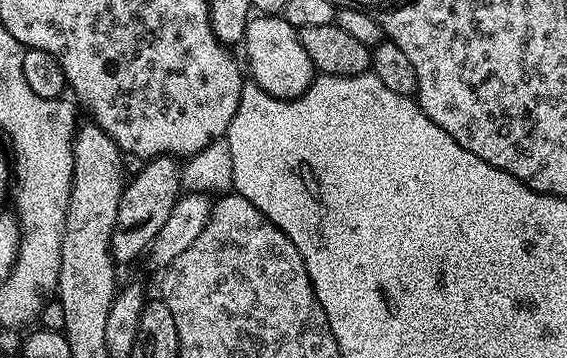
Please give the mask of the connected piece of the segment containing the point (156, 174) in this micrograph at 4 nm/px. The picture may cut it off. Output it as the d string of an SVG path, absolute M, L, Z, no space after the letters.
M159 155L148 159L135 175L135 180L128 182L123 188L123 196L117 209L117 225L111 238L111 258L116 264L123 265L135 259L150 248L151 243L161 233L161 225L165 225L169 213L173 213L173 205L181 194L181 163L178 158Z

